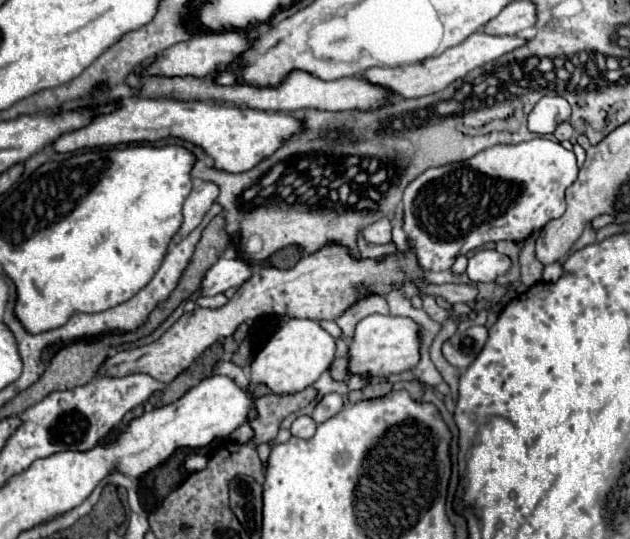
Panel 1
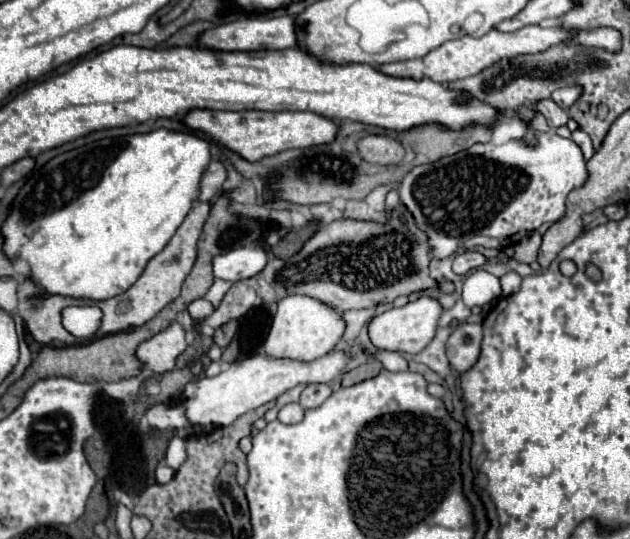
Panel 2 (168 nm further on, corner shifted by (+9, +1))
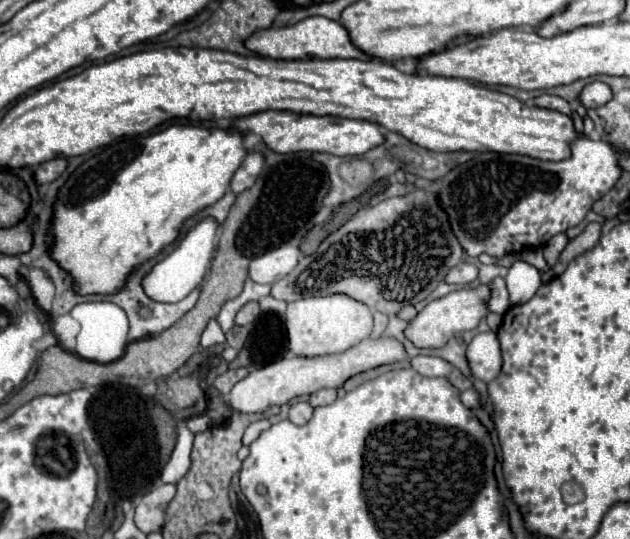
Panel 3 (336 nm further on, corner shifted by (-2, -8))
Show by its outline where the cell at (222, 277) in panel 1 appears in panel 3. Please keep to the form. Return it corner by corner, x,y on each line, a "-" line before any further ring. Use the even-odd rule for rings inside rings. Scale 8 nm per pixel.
279,246
249,264
247,278
257,284
273,284
287,276
299,262
301,252
297,246

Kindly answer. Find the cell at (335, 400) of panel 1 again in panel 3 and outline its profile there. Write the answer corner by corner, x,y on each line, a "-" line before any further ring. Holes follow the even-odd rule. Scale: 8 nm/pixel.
325,388
325,390
319,390
319,392
311,394
309,404
311,404
313,408
317,408
317,406
327,406
327,404
333,404
335,400
337,400
337,390
333,390
333,388

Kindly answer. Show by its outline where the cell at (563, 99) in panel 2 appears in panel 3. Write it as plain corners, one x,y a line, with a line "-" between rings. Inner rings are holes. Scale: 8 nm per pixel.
591,82
587,84
581,94
579,94
579,102
589,110
589,108
597,108
603,106
611,100
611,88
605,82

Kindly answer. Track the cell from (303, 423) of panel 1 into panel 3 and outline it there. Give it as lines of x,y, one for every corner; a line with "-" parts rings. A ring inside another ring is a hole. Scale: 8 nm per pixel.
297,402
297,404
293,404
291,410
289,410
289,420
291,420
293,424
297,424
297,426
307,424
307,422
311,420
311,416
313,416
313,408
311,408
311,404
307,404
307,402

